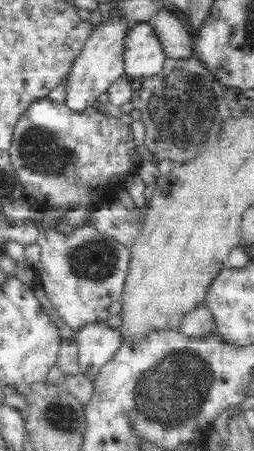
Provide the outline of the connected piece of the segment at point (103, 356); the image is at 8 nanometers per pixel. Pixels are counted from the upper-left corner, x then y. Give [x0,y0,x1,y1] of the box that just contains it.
[74,322,119,379]

